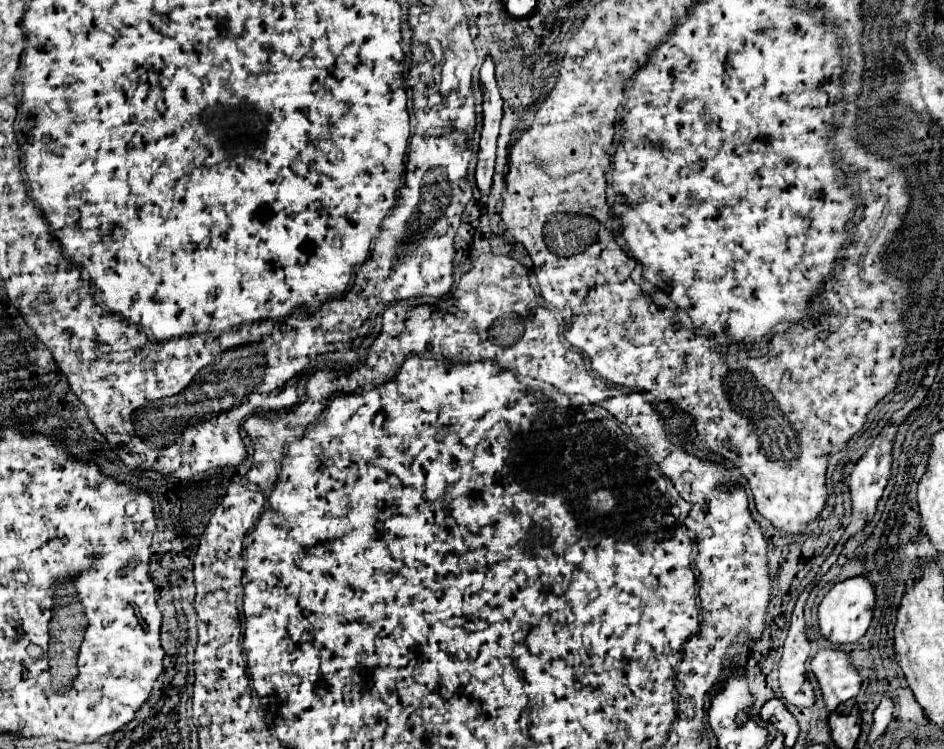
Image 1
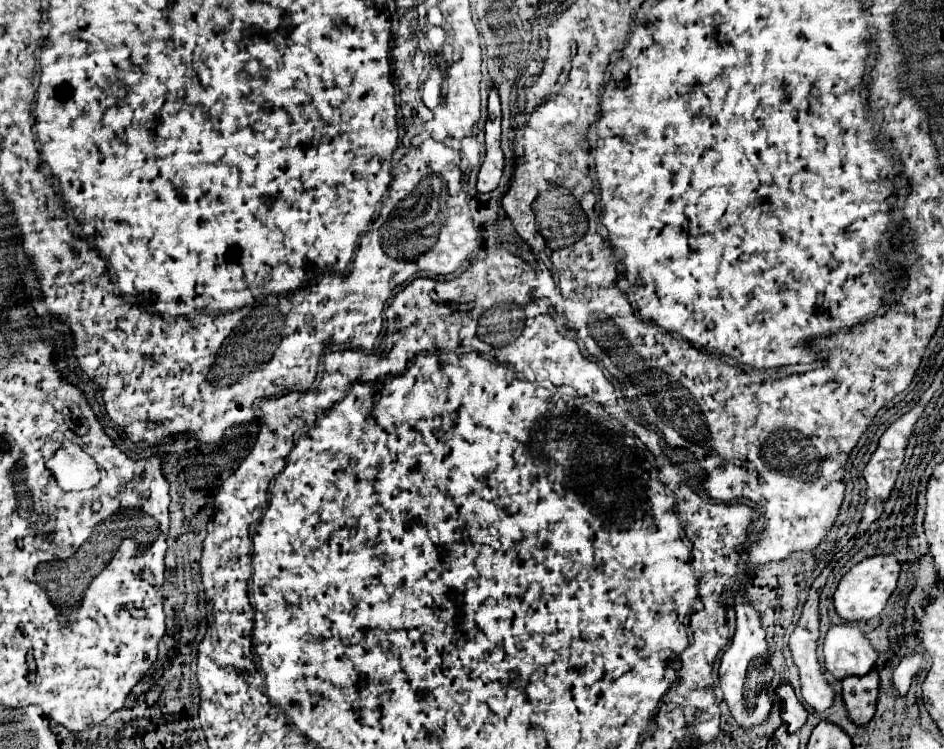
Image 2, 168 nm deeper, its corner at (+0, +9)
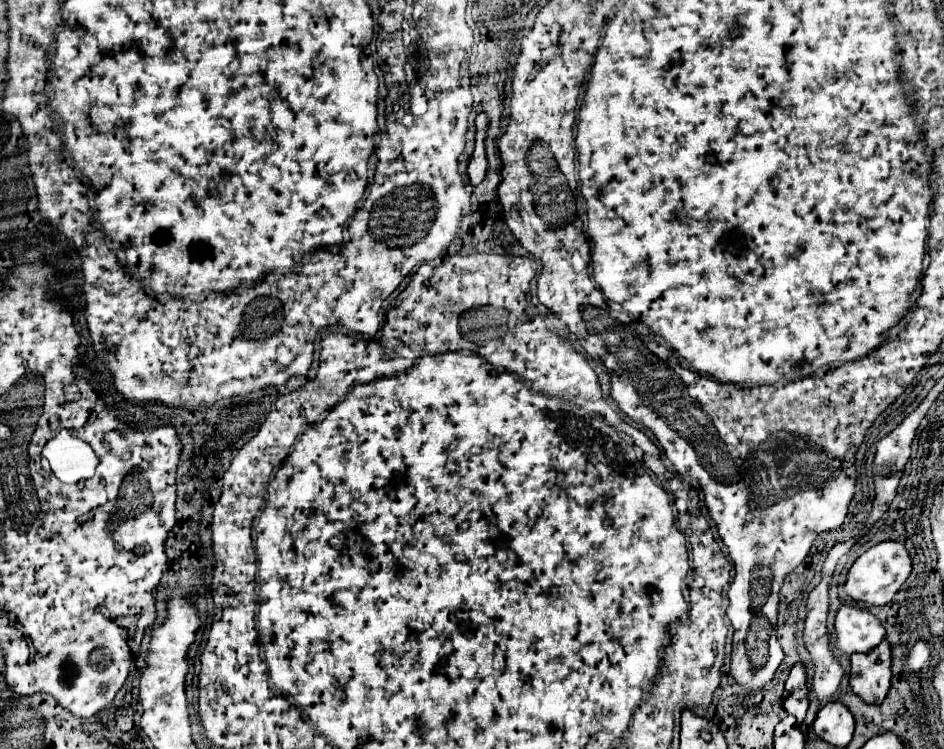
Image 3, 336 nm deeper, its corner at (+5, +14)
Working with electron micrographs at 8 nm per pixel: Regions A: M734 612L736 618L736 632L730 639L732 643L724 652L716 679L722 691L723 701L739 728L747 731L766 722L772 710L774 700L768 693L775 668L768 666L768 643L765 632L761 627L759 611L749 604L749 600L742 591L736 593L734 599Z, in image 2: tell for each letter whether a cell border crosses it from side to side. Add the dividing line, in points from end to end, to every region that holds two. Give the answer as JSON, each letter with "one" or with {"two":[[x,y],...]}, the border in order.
{"A":"one"}

